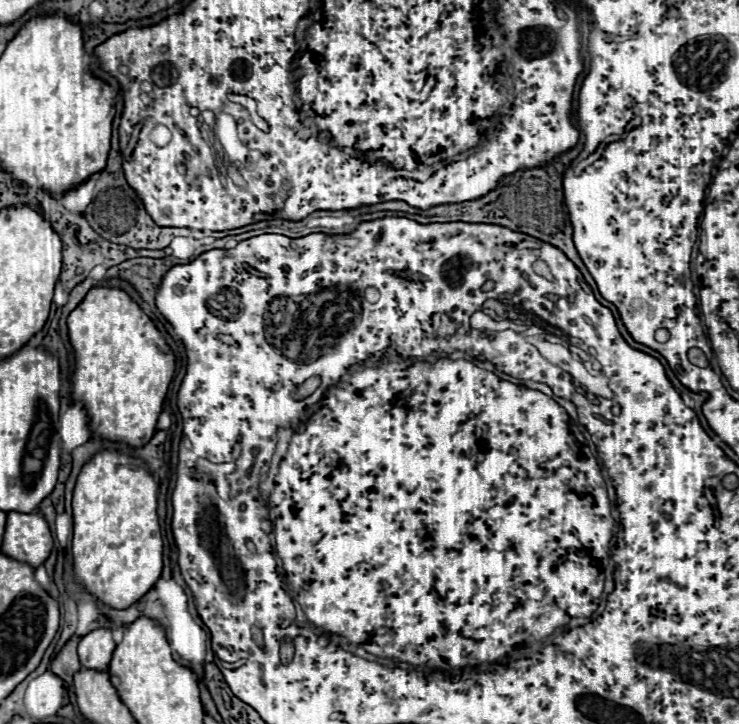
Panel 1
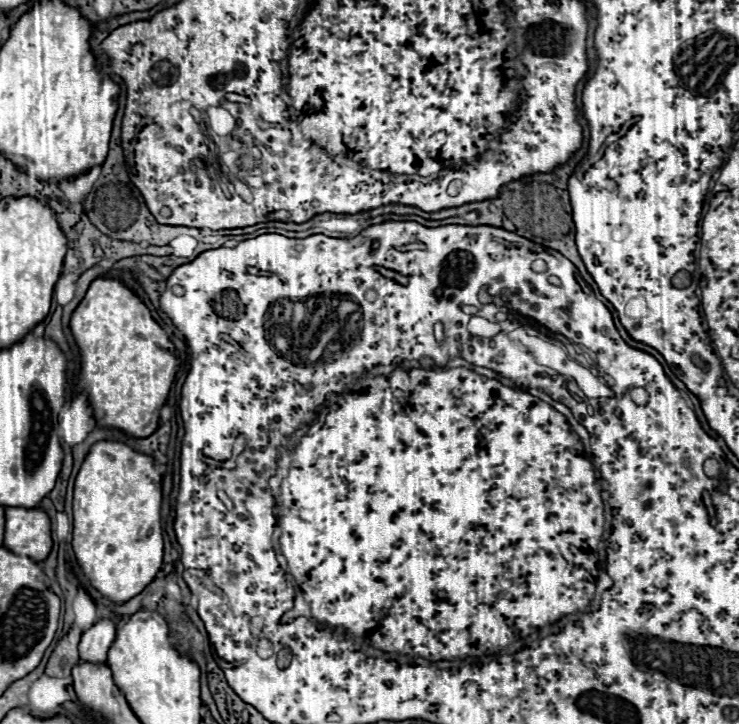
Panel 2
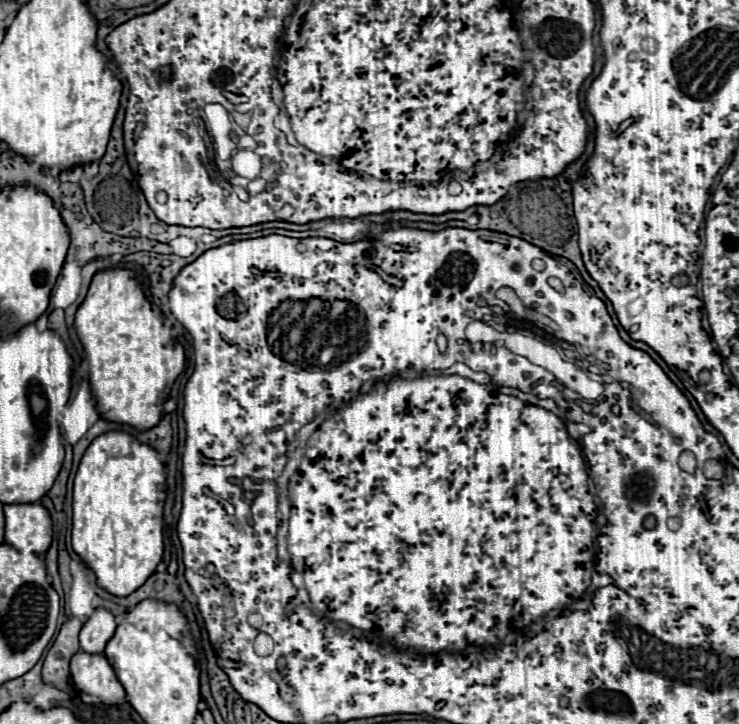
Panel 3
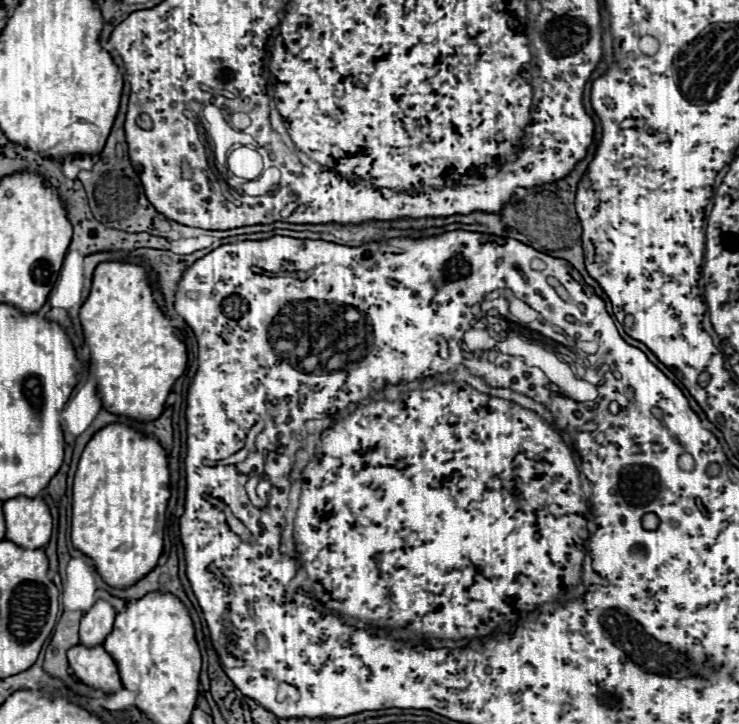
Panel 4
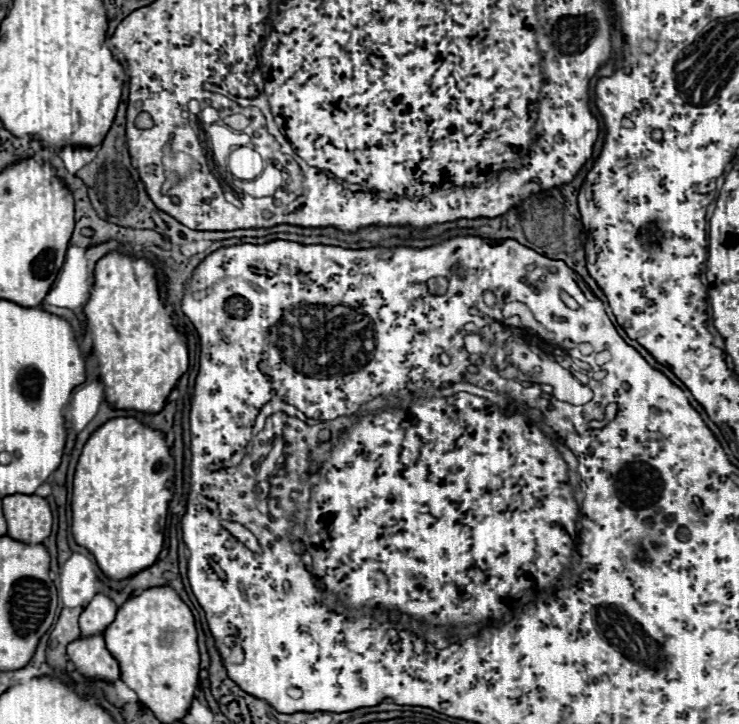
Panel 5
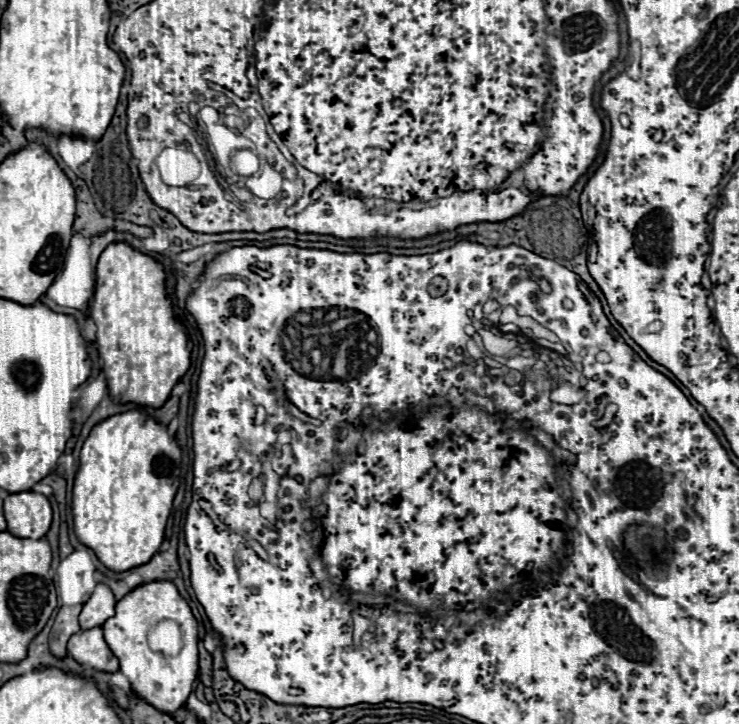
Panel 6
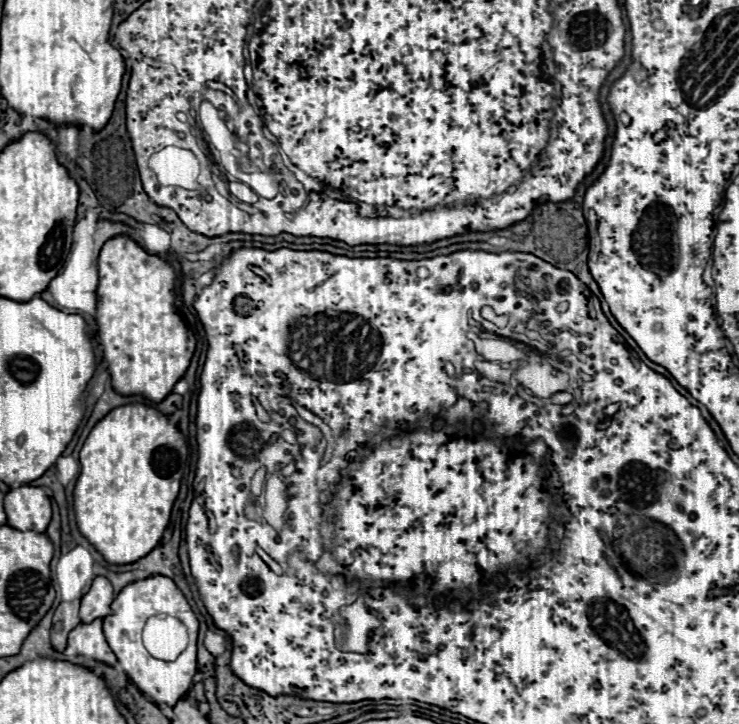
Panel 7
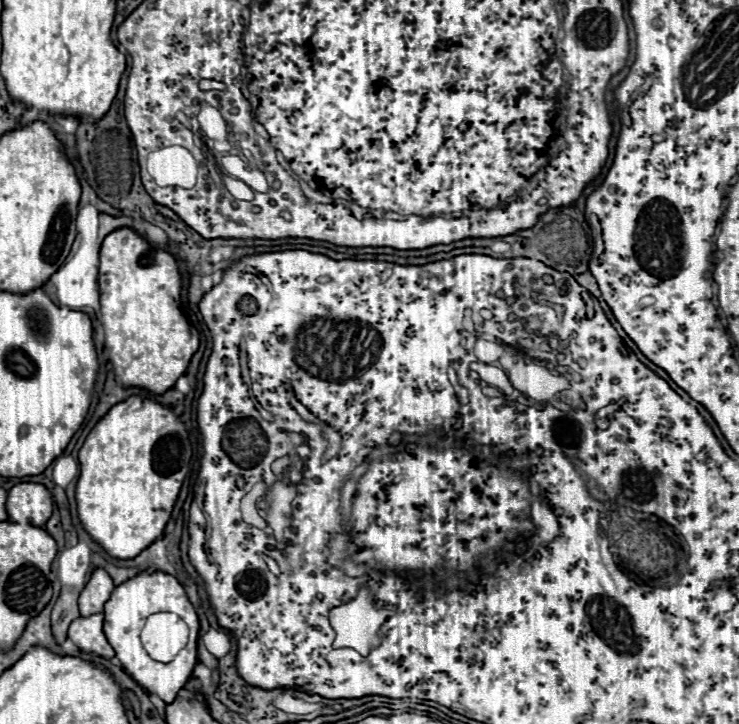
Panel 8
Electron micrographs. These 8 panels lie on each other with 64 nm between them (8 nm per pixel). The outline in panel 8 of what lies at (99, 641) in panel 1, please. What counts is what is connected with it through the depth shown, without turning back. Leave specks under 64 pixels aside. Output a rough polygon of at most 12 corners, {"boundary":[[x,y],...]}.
{"boundary":[[94,570],[80,592],[80,614],[104,610],[114,590],[104,570]]}

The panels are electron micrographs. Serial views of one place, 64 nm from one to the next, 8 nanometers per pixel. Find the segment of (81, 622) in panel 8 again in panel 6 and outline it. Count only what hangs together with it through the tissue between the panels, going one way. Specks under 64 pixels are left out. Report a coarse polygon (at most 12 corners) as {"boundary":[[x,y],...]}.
{"boundary":[[102,628],[80,630],[68,654],[82,666],[118,672]]}

